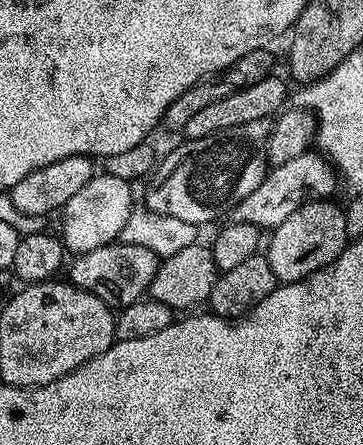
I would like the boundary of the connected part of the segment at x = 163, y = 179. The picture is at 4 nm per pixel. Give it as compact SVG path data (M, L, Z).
M265 118L260 120L251 120L248 124L240 124L236 128L228 128L221 130L219 134L213 134L207 138L192 138L183 141L183 146L178 146L158 167L154 170L154 175L148 178L148 185L146 188L145 207L151 210L152 213L163 214L164 216L174 216L179 220L186 220L195 224L202 224L202 222L210 222L217 214L233 211L236 204L240 204L240 200L244 200L244 196L250 195L256 188L256 184L260 184L260 180L264 180L268 163L266 160L266 137L270 134L271 123Z

